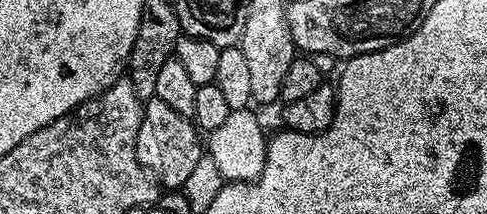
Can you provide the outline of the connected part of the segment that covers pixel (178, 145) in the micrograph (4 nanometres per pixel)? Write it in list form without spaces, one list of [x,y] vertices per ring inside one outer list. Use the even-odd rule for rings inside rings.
[[[160,98],[144,101],[141,128],[137,132],[137,160],[160,187],[178,191],[189,180],[193,168],[197,168],[197,160],[204,157],[205,142],[192,119],[173,112]]]

